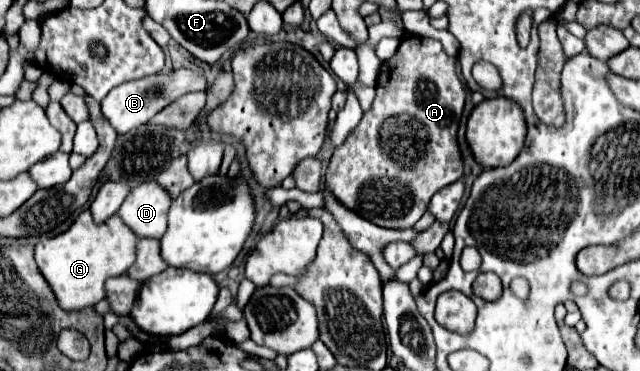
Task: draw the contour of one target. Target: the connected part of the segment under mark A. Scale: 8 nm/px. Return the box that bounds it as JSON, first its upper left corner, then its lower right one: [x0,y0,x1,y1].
[325,36,465,226]

